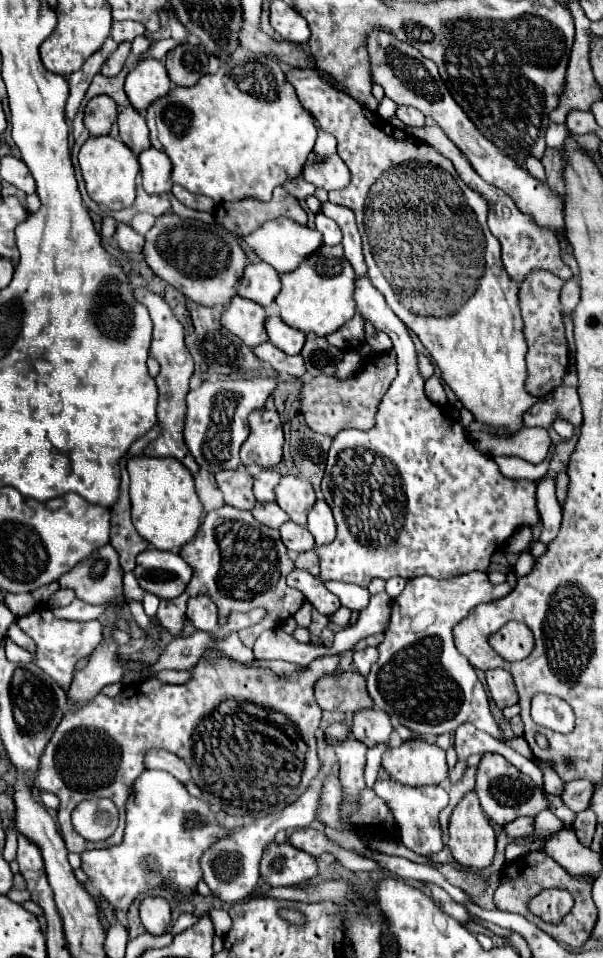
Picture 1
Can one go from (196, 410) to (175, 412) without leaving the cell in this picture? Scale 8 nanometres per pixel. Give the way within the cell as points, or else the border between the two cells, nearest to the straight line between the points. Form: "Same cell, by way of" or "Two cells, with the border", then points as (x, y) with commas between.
Two cells, with the border (190, 390), (186, 397), (187, 413), (183, 432), (185, 444), (187, 444), (189, 452), (191, 452), (199, 466)

